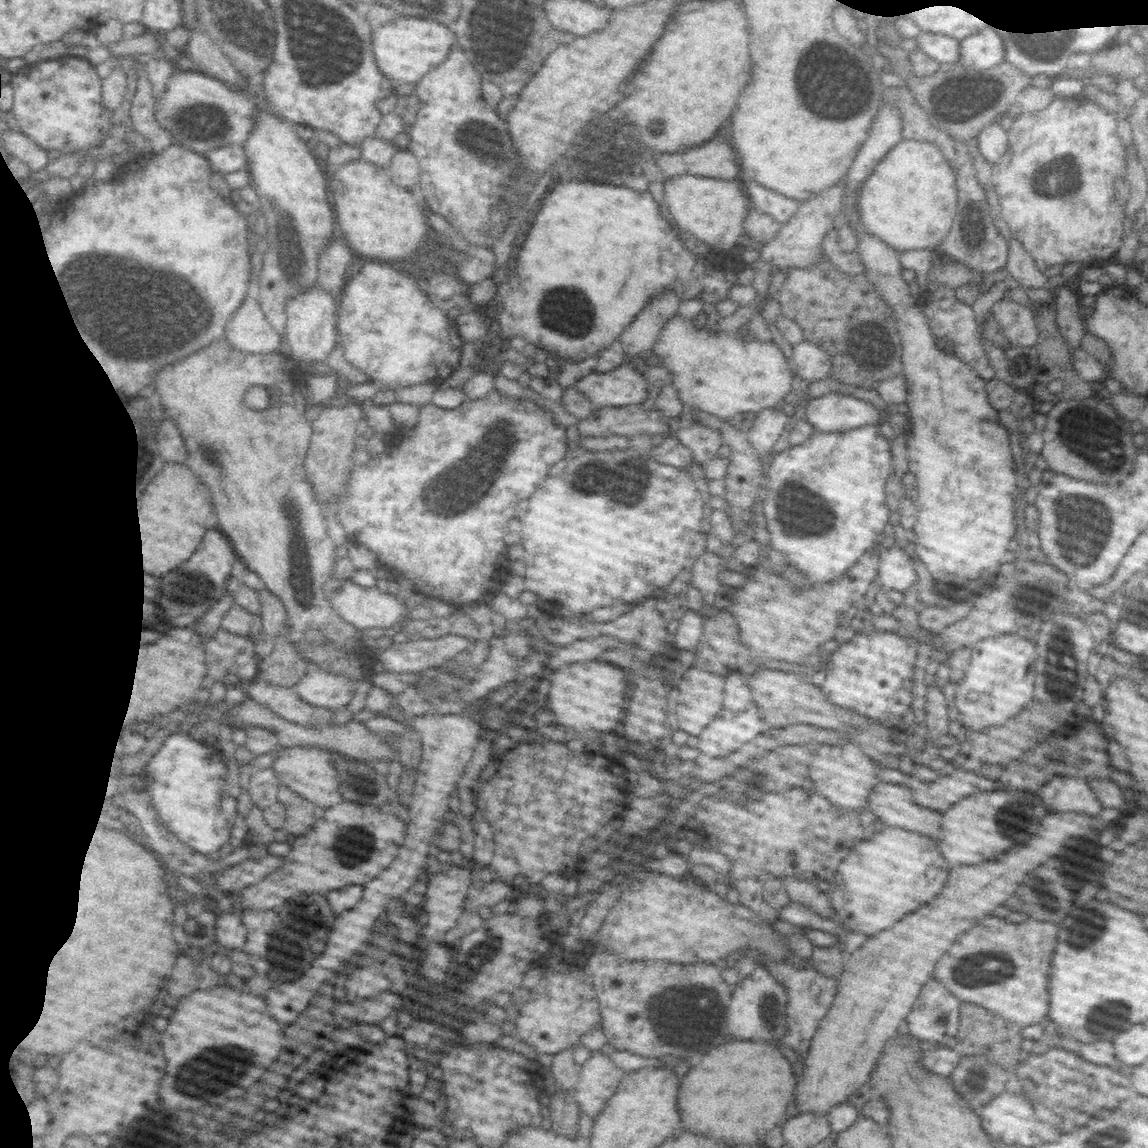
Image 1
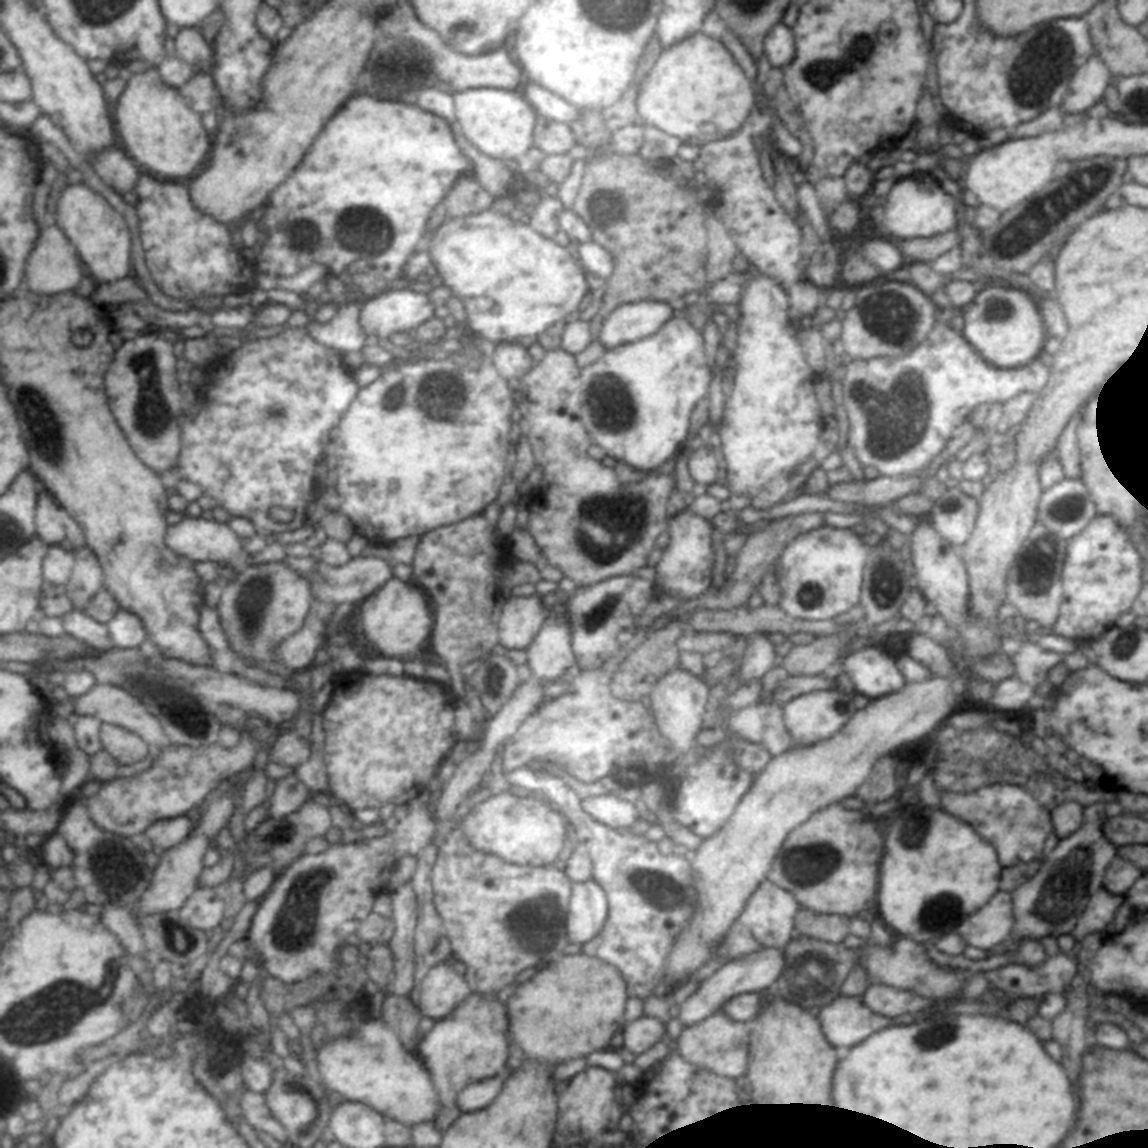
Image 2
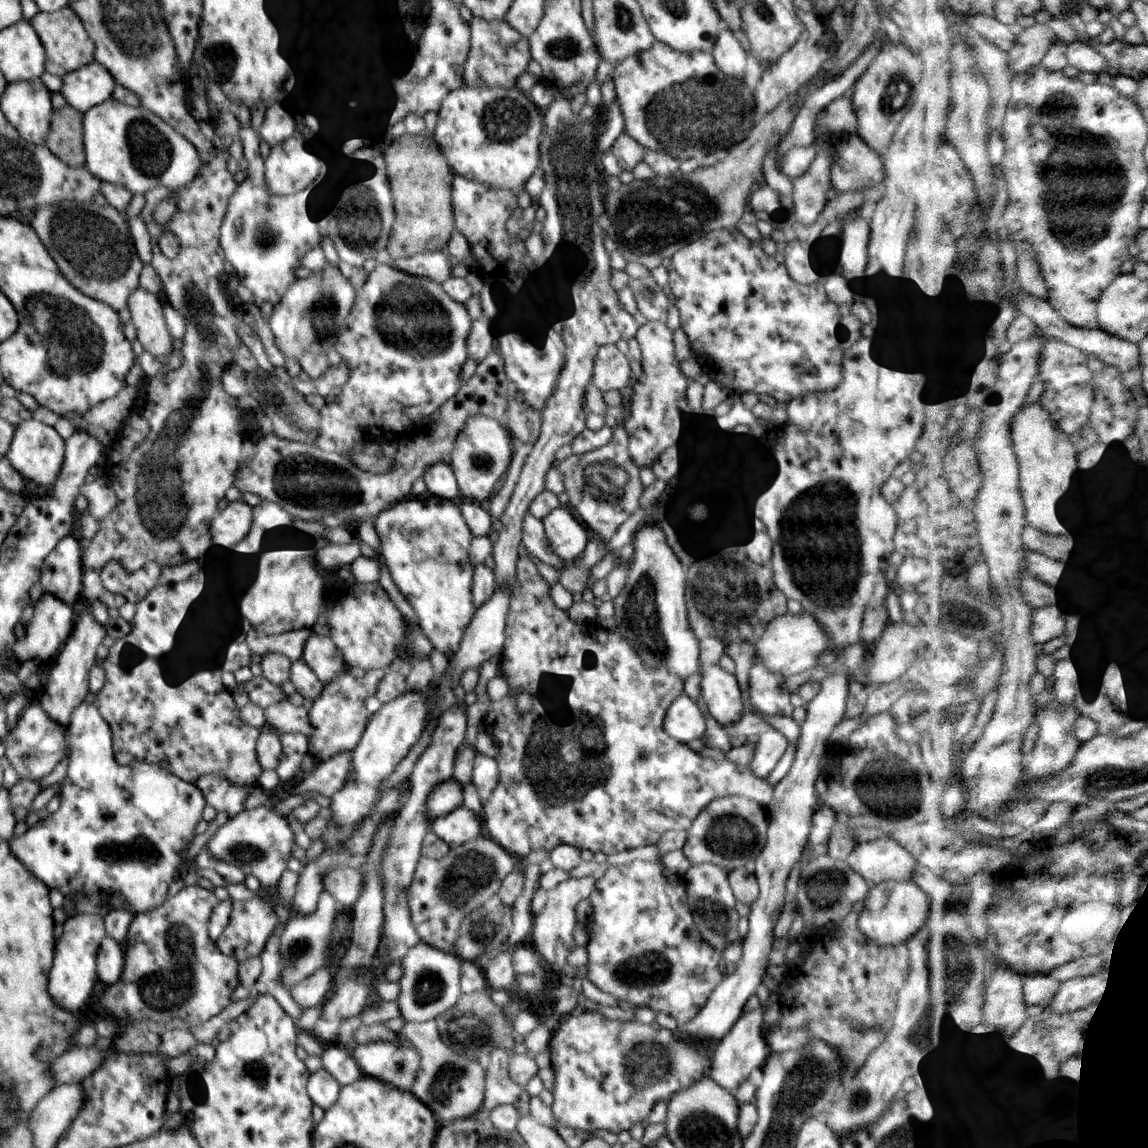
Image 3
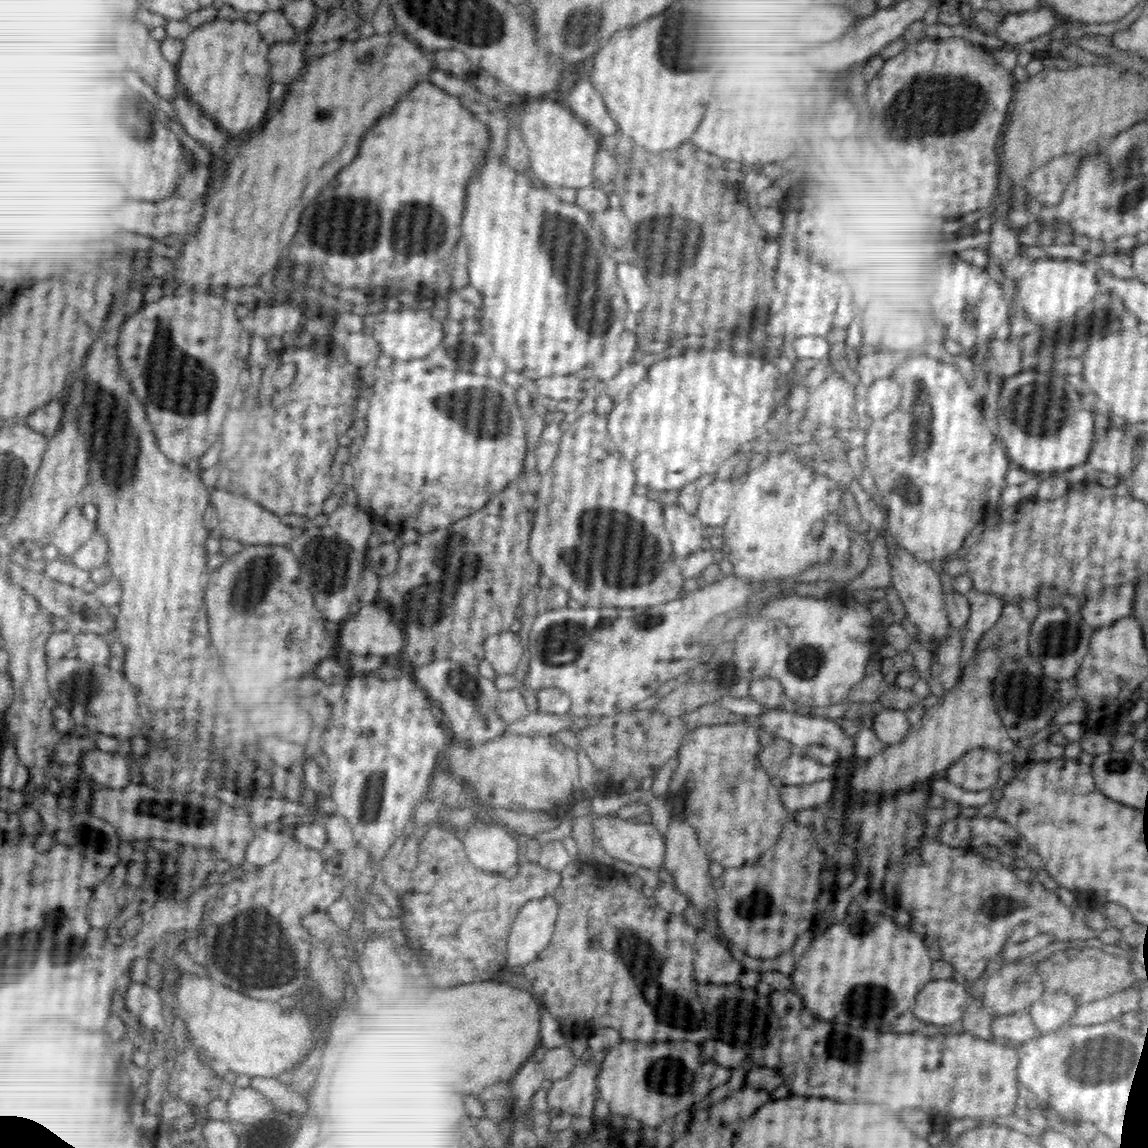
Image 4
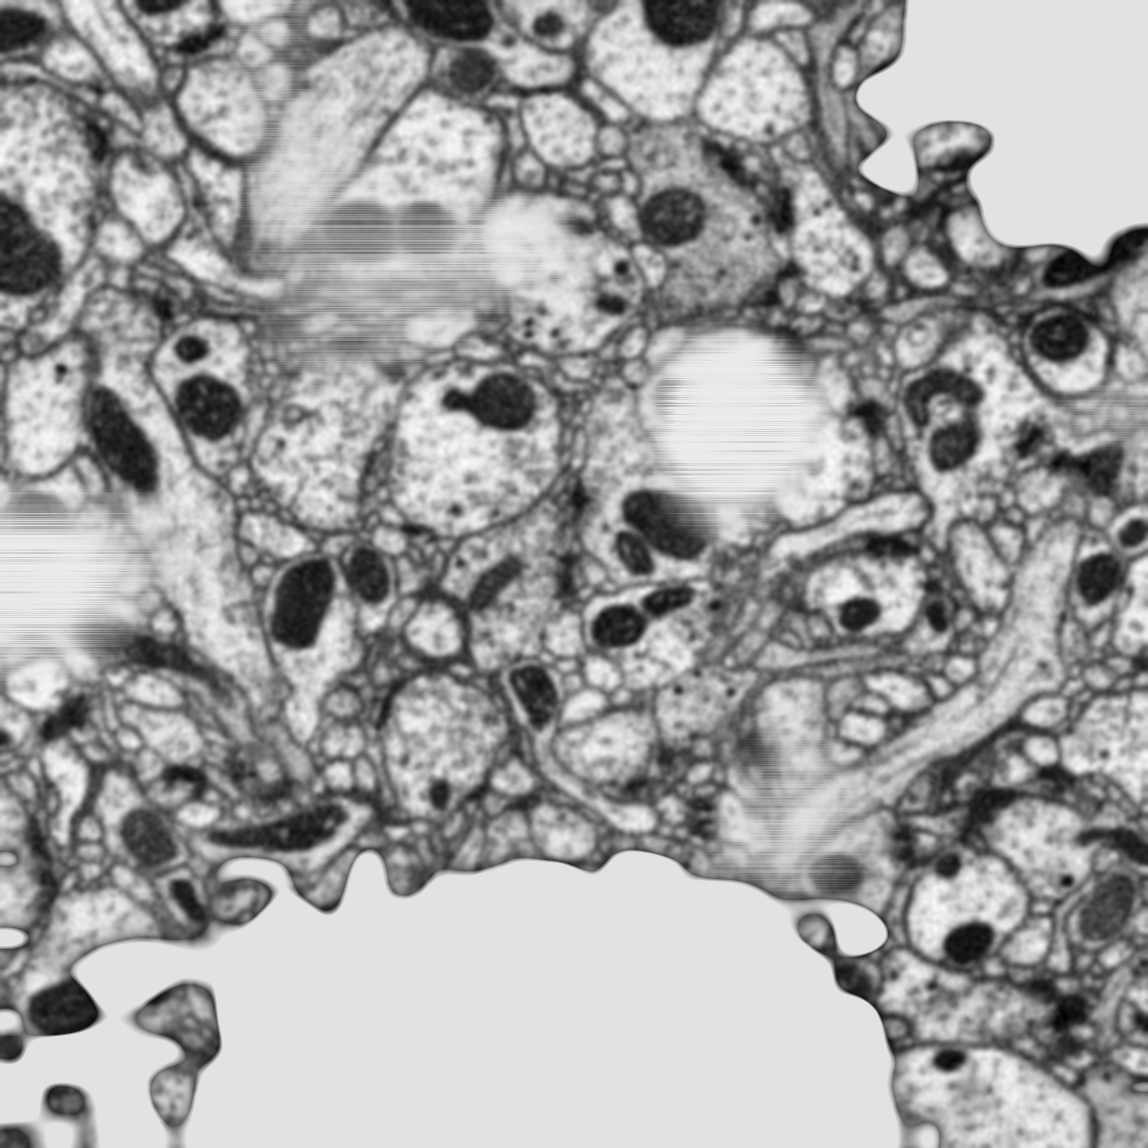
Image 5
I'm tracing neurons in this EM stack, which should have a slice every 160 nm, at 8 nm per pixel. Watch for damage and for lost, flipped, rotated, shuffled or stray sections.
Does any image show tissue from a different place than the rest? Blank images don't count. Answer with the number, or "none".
3

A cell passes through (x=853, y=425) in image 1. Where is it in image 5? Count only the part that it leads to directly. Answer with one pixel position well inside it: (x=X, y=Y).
(x=664, y=344)

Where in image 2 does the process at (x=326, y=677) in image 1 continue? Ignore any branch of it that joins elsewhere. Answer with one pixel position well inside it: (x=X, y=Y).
(x=127, y=631)

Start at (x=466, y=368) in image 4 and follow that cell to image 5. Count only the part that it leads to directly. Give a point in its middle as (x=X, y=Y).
(x=476, y=346)

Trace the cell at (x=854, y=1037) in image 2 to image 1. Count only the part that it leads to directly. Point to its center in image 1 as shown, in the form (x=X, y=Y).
(x=1008, y=1119)

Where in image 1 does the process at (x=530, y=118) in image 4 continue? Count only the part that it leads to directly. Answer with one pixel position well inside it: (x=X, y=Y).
(x=713, y=210)

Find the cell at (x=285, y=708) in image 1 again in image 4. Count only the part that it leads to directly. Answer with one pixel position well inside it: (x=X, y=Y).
(x=60, y=569)

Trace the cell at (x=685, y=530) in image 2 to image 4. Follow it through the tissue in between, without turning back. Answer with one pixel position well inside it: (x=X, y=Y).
(x=685, y=530)

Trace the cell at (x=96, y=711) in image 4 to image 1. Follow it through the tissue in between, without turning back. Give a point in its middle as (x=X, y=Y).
(x=299, y=820)

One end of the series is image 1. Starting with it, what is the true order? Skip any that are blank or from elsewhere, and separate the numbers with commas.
1, 2, 5, 4

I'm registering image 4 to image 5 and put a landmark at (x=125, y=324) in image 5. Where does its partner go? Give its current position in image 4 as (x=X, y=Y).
(x=110, y=286)

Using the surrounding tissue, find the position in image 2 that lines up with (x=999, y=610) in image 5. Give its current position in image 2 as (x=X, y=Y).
(x=950, y=591)

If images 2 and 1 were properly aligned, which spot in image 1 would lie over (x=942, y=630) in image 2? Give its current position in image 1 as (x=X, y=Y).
(x=1118, y=745)

